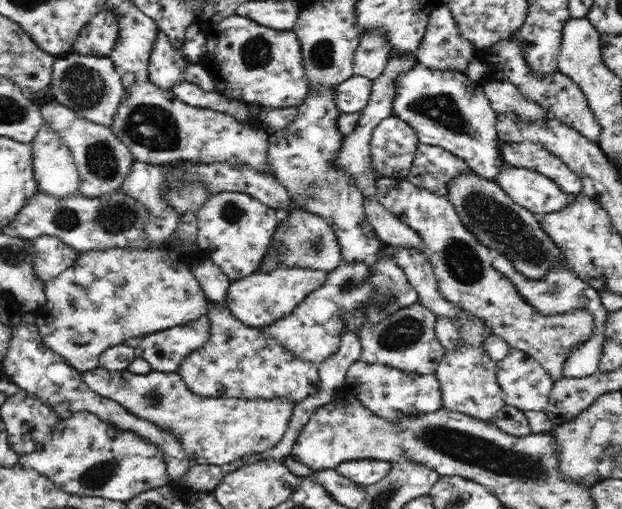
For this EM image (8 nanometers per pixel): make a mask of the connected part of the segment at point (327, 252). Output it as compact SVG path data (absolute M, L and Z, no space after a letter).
M291 207L286 214L281 215L279 225L270 237L268 248L261 264L267 264L271 269L312 269L330 272L344 260L335 230L315 212L297 207Z

